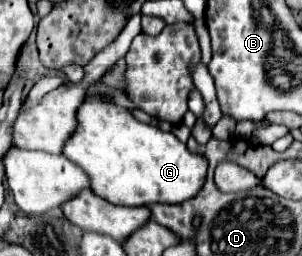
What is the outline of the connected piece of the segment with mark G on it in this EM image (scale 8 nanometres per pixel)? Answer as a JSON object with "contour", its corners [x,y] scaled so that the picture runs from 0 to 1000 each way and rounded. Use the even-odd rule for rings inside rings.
{"contour":[[[285,371],[278,402],[252,441],[252,504],[212,559],[205,605],[225,613],[238,637],[272,652],[272,668],[298,699],[298,738],[377,793],[377,801],[483,801],[483,793],[603,793],[616,777],[649,770],[662,723],[675,723],[682,684],[682,629],[662,605],[623,590],[623,574],[589,551],[563,512],[536,512],[523,496],[464,480],[417,418],[351,402],[325,379]]]}

